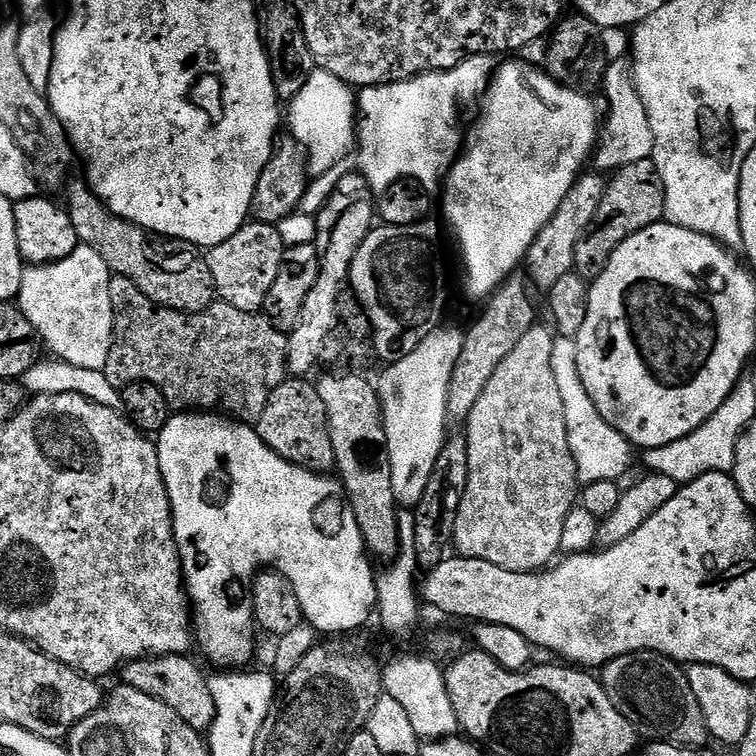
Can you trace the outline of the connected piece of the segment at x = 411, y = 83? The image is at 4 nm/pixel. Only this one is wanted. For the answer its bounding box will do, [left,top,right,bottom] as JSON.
[356,56,493,194]

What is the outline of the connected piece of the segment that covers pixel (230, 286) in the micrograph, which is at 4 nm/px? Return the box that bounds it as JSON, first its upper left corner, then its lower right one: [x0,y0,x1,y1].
[206,222,285,312]

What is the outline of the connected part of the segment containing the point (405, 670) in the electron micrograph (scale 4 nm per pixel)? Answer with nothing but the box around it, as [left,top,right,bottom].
[382,655,461,741]

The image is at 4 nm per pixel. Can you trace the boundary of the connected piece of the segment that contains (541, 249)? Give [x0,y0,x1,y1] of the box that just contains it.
[526,171,608,290]

